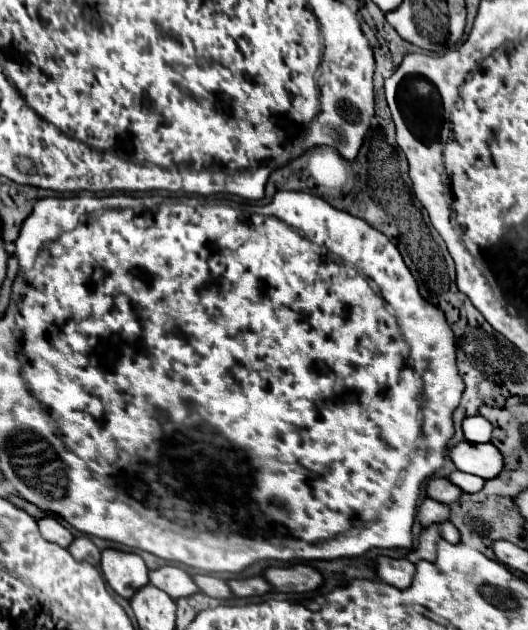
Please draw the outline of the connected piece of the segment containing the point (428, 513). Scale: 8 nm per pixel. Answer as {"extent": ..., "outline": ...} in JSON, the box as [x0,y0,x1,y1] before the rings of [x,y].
{"extent":[418,497,450,527],"outline":[[[426,497],[422,501],[422,505],[418,507],[418,519],[424,527],[432,525],[434,521],[446,521],[450,517],[450,507],[446,507],[444,503],[438,503],[430,497]]]}

